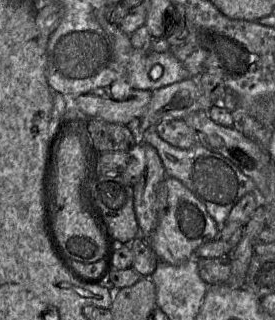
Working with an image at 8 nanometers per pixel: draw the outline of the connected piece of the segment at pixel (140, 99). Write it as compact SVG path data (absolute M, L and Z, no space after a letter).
M133 89L124 100L118 101L110 96L98 96L90 93L67 99L70 106L87 118L101 118L110 123L127 125L142 116L149 105L152 91Z

